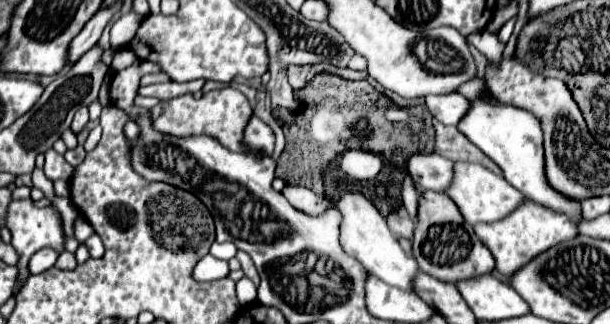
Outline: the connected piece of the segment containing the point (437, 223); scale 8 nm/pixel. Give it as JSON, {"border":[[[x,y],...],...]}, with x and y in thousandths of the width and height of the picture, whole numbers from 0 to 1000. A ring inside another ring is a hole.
{"border":[[[708,586],[692,593],[685,611],[685,685],[675,735],[675,784],[685,809],[689,840],[741,877],[761,858],[800,846],[813,821],[810,790],[803,784],[803,772],[797,772],[797,759],[790,759],[790,747],[784,747],[774,698],[761,685],[744,623],[738,623],[731,599]]]}

